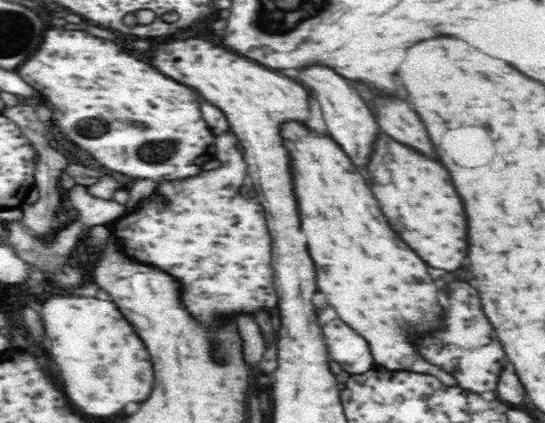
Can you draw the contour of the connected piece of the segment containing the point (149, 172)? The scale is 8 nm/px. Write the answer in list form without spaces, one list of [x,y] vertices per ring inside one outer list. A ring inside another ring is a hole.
[[[54,28],[54,30],[46,32],[40,48],[26,62],[22,62],[18,66],[18,74],[30,86],[34,86],[36,92],[50,104],[54,126],[58,130],[62,130],[64,140],[76,144],[82,150],[92,152],[92,156],[98,158],[98,162],[102,162],[108,170],[122,172],[122,175],[130,174],[136,178],[172,180],[172,178],[194,176],[202,170],[202,166],[206,162],[216,158],[216,146],[214,146],[216,136],[210,132],[206,121],[202,120],[198,96],[188,86],[182,86],[182,84],[174,82],[172,78],[166,78],[164,74],[150,68],[142,60],[120,50],[120,46],[116,46],[116,42],[110,42],[106,38],[96,38],[82,30]],[[118,120],[146,122],[148,130],[138,130],[138,128],[118,122]],[[104,154],[112,154],[112,160],[102,160]]]

